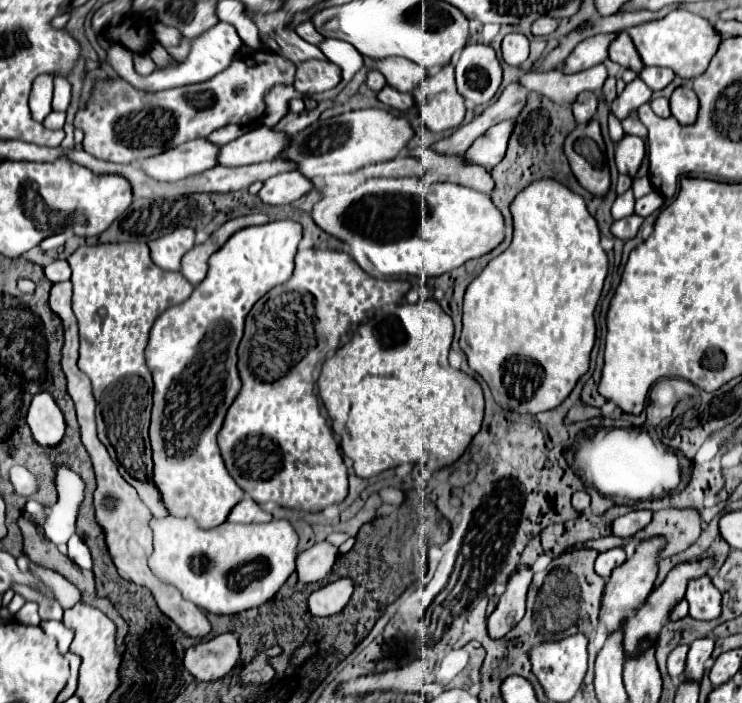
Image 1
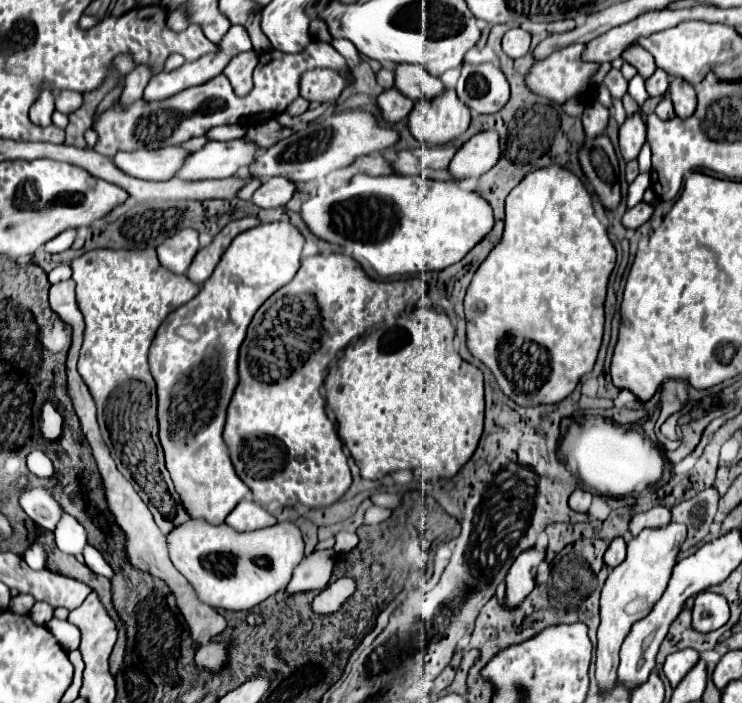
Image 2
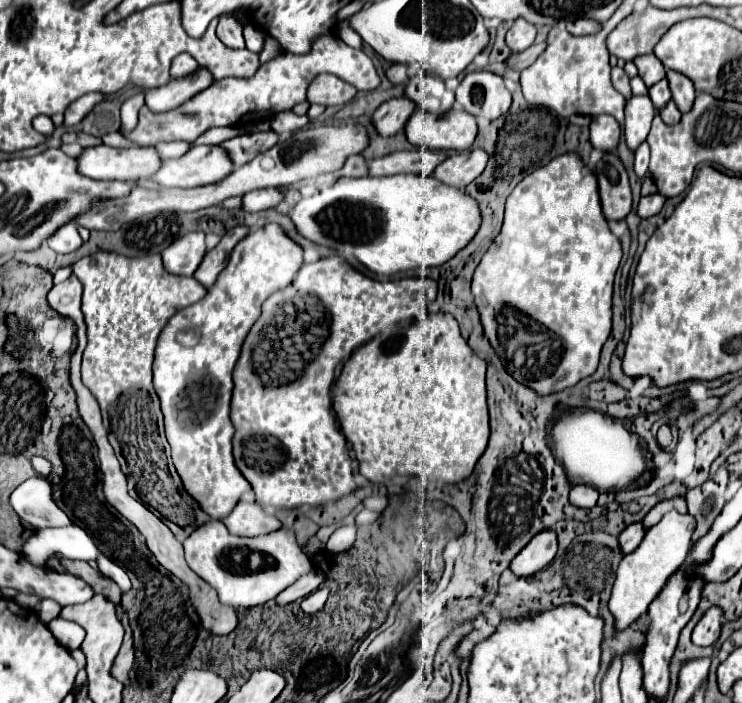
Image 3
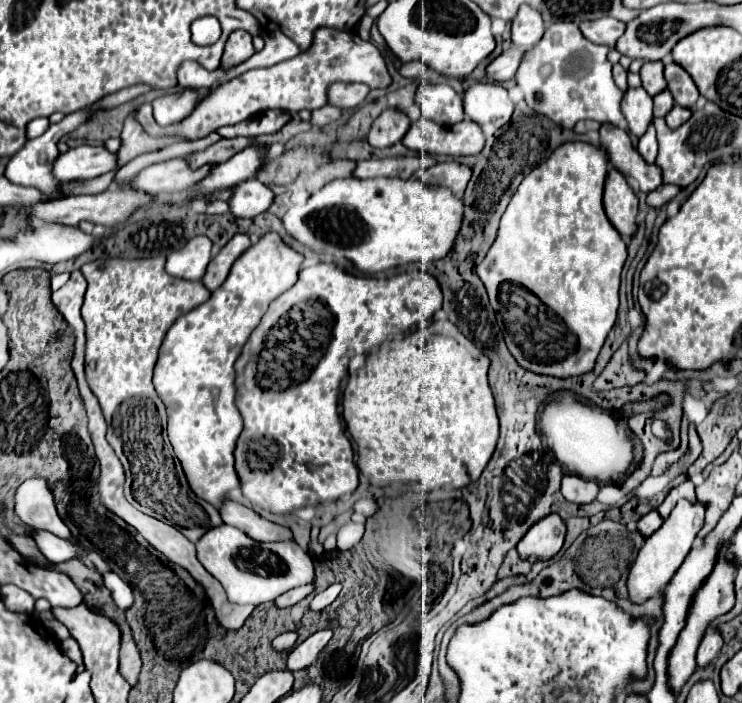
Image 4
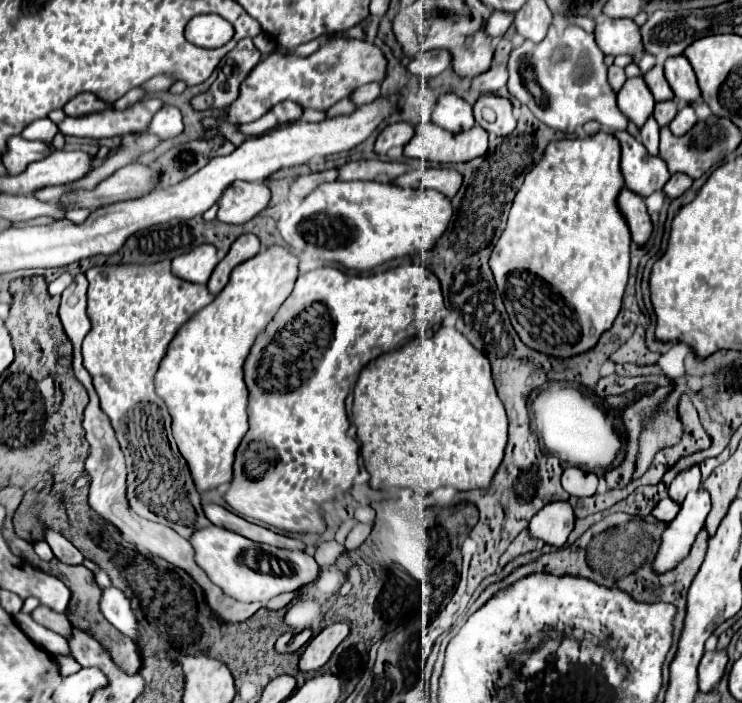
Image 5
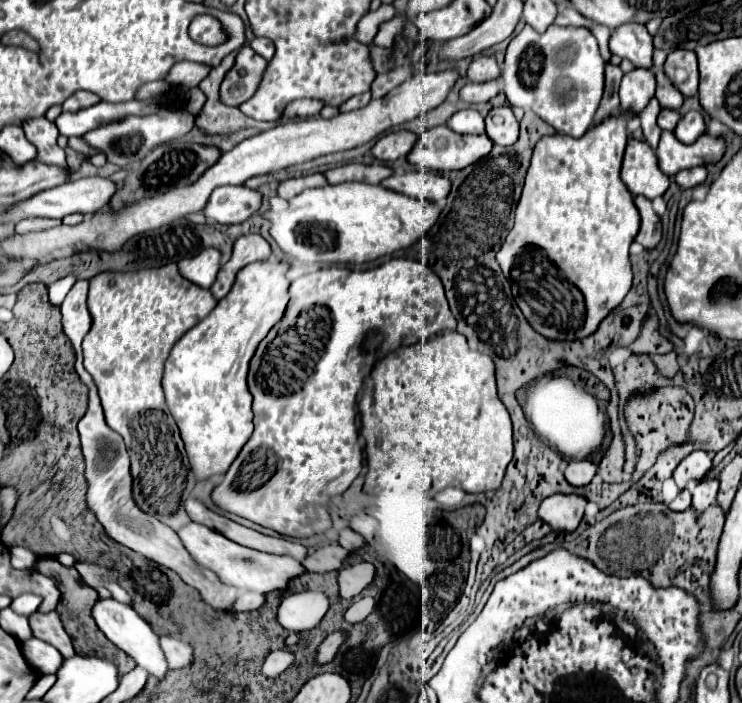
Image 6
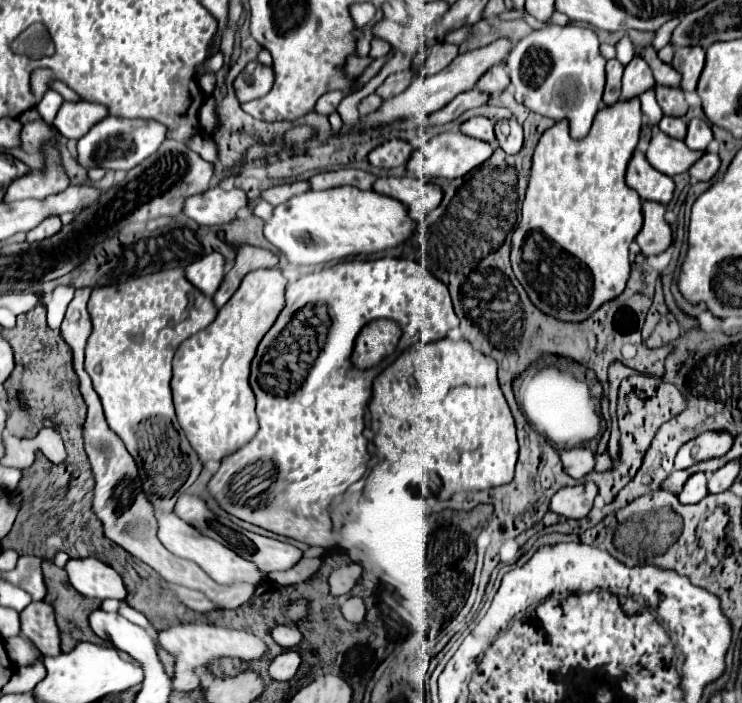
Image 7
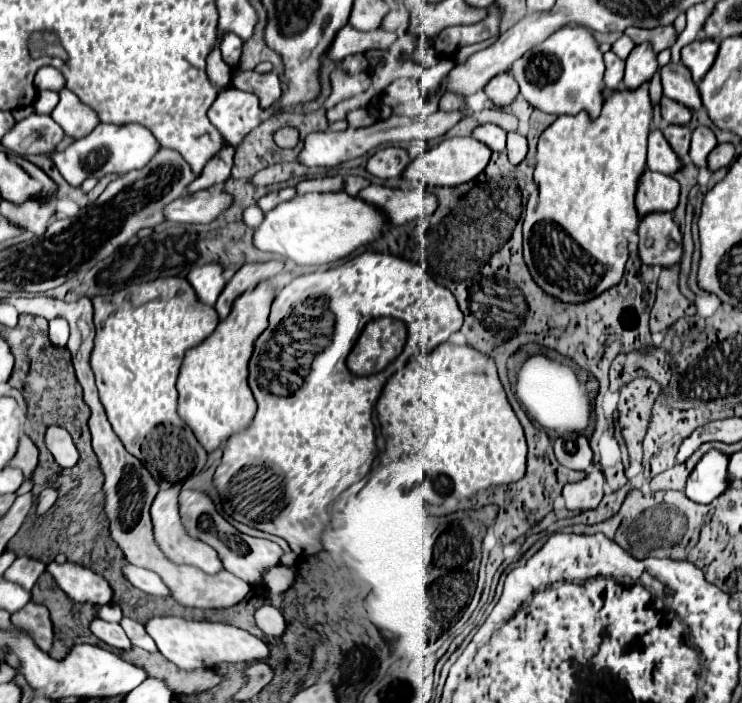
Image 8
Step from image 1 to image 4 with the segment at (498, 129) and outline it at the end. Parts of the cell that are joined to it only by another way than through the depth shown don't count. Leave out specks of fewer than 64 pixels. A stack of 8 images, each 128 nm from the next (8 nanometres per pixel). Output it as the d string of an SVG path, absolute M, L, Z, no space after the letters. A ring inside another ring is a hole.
M444 162L444 164L436 164L428 170L420 172L420 180L424 180L426 184L434 184L434 186L446 186L452 190L454 196L462 198L464 188L470 180L470 168L458 162Z

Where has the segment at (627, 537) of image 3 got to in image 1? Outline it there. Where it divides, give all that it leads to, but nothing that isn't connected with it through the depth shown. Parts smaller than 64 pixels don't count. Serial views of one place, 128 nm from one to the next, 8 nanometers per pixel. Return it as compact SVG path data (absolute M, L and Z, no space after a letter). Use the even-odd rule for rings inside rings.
M612 548L612 550L606 550L598 556L596 560L596 572L604 578L608 578L612 574L612 568L620 566L622 562L626 560L626 552L622 548Z

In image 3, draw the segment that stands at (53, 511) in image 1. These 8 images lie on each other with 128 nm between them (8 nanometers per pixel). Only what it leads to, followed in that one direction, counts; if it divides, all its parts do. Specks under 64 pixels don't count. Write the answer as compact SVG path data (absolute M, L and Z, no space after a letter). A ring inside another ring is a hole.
M70 524L66 528L38 530L32 538L28 538L22 554L30 564L44 566L50 556L94 562L100 556L100 550L84 528Z

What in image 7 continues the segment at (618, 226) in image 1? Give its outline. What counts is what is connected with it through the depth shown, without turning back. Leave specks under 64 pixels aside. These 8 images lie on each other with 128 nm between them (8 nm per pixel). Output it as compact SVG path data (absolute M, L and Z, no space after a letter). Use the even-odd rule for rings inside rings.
M706 152L688 172L692 176L692 180L710 180L720 168L720 156L718 154L712 154L712 152Z

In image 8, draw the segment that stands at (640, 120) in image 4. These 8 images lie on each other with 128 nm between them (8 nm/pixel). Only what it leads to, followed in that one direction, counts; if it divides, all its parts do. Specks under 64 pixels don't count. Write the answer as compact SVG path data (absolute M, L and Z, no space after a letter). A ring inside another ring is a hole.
M648 42L634 46L630 56L626 58L626 74L624 74L626 88L628 90L638 88L640 84L648 82L656 70L658 70L658 62L652 46Z

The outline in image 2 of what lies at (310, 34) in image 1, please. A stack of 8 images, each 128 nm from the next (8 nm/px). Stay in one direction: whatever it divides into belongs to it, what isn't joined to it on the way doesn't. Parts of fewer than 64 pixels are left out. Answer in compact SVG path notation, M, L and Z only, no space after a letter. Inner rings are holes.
M314 18L310 24L310 32L314 36L314 40L322 40L322 42L330 42L332 36L328 32L328 24L322 18Z

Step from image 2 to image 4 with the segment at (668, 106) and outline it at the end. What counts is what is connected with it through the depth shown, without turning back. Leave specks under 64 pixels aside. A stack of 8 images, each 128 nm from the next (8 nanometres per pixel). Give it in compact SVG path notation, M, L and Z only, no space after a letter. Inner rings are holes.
M674 104L674 108L672 108L672 110L668 112L668 116L666 116L666 124L668 124L672 130L676 130L676 128L680 128L680 126L688 120L688 116L692 116L692 110Z

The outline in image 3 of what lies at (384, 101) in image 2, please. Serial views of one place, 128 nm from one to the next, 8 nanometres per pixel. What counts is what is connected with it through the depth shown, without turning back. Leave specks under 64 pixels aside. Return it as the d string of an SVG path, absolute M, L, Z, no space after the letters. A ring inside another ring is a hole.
M392 98L392 100L384 102L372 114L372 124L374 124L376 132L382 138L390 138L390 136L398 134L406 126L406 122L414 114L414 110L416 110L416 104L412 104L412 100L408 100L408 98Z

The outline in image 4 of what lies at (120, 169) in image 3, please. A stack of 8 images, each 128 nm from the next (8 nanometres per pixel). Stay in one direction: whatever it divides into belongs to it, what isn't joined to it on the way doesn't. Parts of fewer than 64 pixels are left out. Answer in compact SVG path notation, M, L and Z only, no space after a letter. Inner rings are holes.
M78 146L60 154L52 164L52 176L58 182L88 180L102 176L116 168L116 154L110 154L104 146Z

